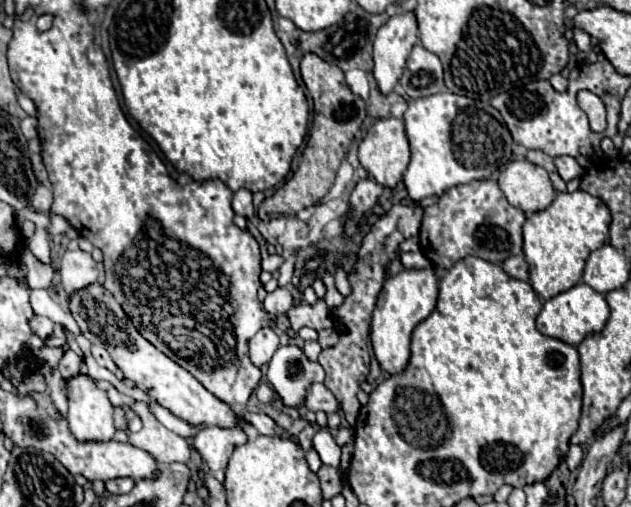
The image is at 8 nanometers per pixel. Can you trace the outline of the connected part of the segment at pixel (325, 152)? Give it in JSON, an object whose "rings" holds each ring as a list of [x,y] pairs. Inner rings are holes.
{"rings":[[[307,53],[301,59],[301,77],[303,77],[303,83],[305,83],[307,91],[311,93],[313,100],[313,120],[309,139],[303,151],[299,169],[293,173],[293,177],[281,189],[277,189],[273,195],[262,202],[261,206],[269,215],[287,216],[299,213],[305,207],[317,205],[327,195],[327,191],[331,189],[331,185],[335,181],[335,173],[345,157],[343,135],[347,137],[347,133],[349,133],[349,141],[351,141],[351,137],[355,135],[355,131],[359,129],[359,125],[363,123],[363,119],[367,115],[363,109],[363,99],[359,95],[355,95],[351,89],[347,91],[343,71],[339,67],[323,61],[315,53]]]}

